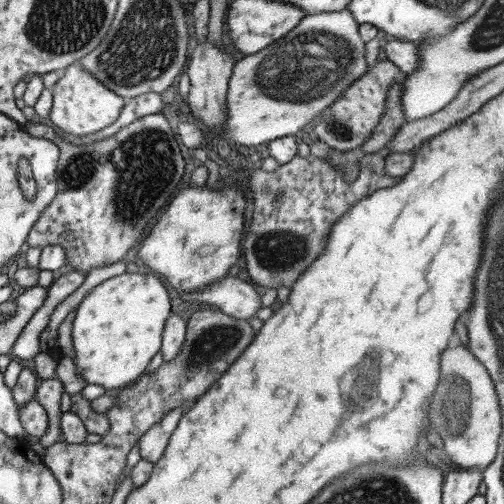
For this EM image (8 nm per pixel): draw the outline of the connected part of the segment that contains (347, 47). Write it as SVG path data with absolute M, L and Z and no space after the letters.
M346 8L335 12L305 15L287 34L267 47L243 56L233 65L225 95L225 142L239 144L240 148L258 147L283 136L294 135L307 122L313 121L323 109L335 103L343 89L363 75L369 64L365 60L365 42L358 34L359 24Z

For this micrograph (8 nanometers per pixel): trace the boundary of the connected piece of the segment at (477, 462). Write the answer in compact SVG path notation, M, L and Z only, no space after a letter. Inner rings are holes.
M462 344L445 348L439 358L439 384L435 390L433 406L429 410L431 425L439 432L443 451L459 469L483 470L491 464L501 434L501 409L495 385L487 376L487 369ZM441 404L445 412L441 416Z

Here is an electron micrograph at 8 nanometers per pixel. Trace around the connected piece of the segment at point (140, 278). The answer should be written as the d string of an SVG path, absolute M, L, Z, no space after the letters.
M133 270L103 280L88 290L74 309L71 325L71 340L75 352L72 362L75 372L79 374L79 378L83 378L85 384L95 384L104 389L125 387L145 371L151 356L159 350L161 331L170 315L169 296L163 285L163 280L156 274L142 274Z

